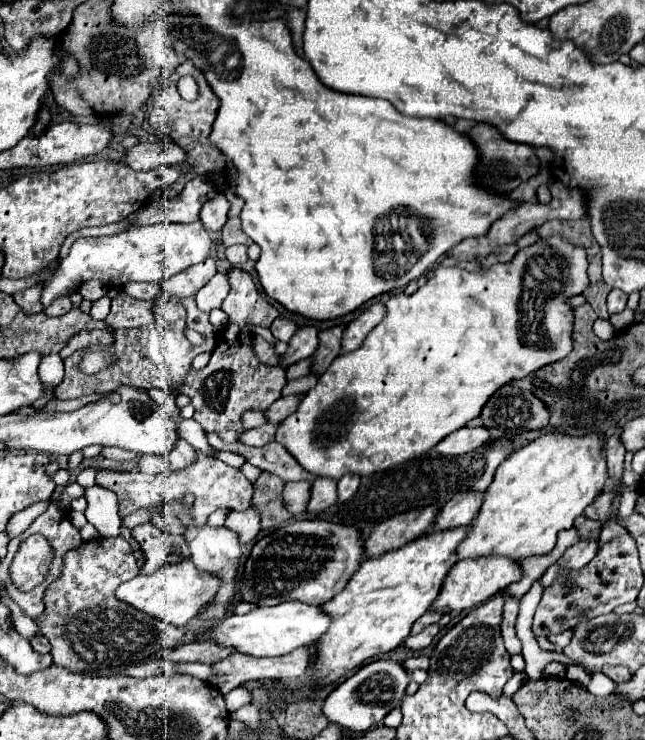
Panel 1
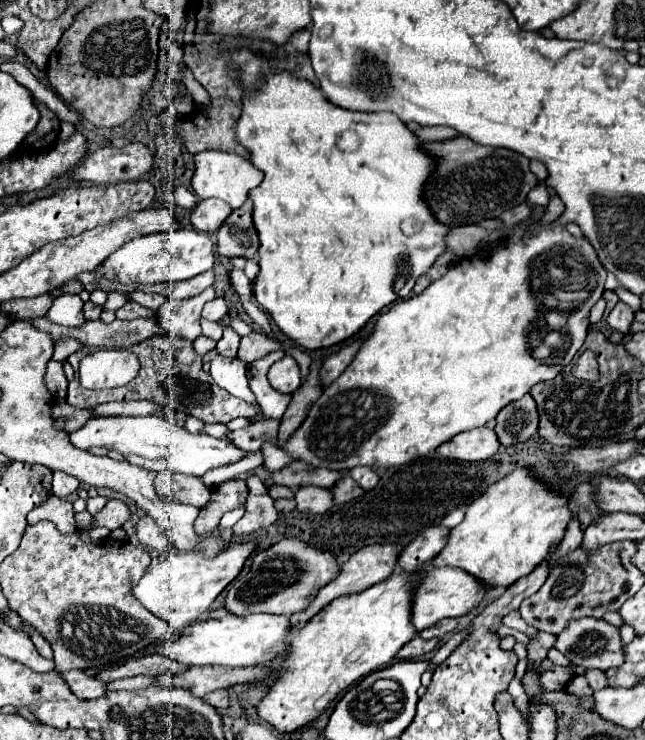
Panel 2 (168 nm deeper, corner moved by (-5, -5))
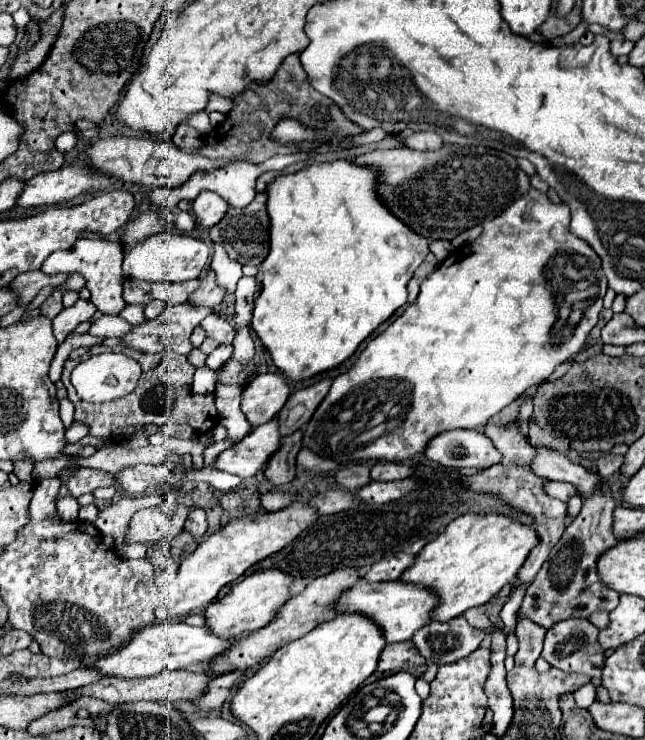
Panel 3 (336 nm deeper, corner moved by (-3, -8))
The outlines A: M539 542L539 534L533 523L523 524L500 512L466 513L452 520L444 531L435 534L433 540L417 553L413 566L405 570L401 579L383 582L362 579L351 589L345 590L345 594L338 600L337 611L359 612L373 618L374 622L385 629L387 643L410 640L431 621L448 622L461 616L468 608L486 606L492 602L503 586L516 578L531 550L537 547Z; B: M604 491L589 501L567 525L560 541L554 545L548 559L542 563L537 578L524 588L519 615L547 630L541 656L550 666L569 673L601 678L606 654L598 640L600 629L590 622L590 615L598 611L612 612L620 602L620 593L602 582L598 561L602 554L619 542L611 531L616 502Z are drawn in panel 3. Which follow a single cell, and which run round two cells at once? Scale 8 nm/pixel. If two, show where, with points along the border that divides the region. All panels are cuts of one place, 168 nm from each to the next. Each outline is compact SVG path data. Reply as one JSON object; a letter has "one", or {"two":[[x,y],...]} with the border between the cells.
{"A":{"two":[[400,580],[424,584],[436,592],[439,596],[439,601],[430,614],[431,620]]},"B":{"two":[[588,619],[583,617],[562,619],[552,625],[547,631]]}}

